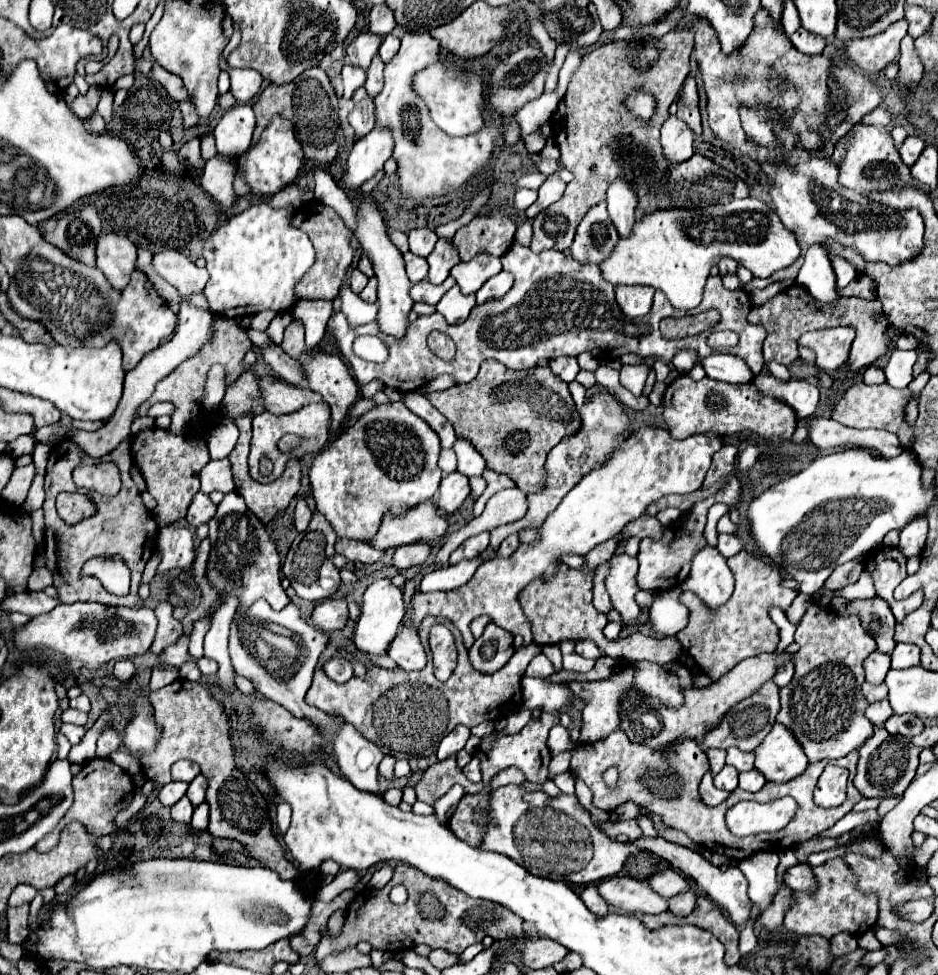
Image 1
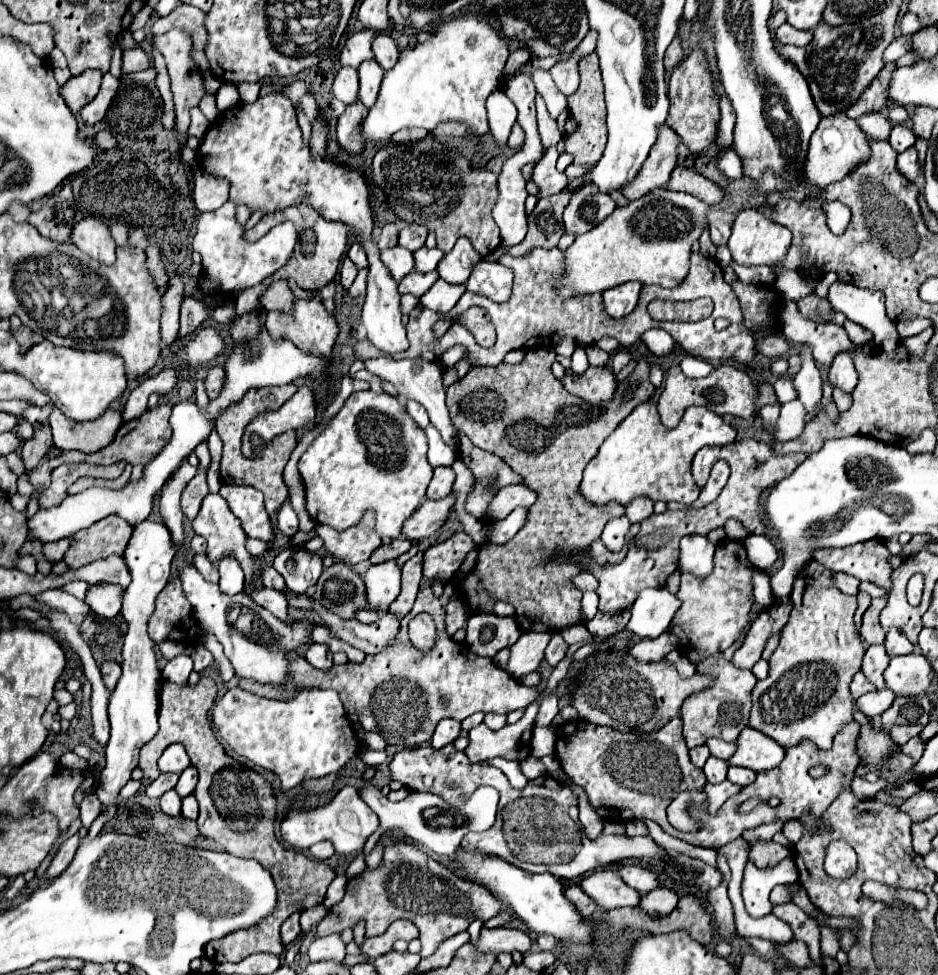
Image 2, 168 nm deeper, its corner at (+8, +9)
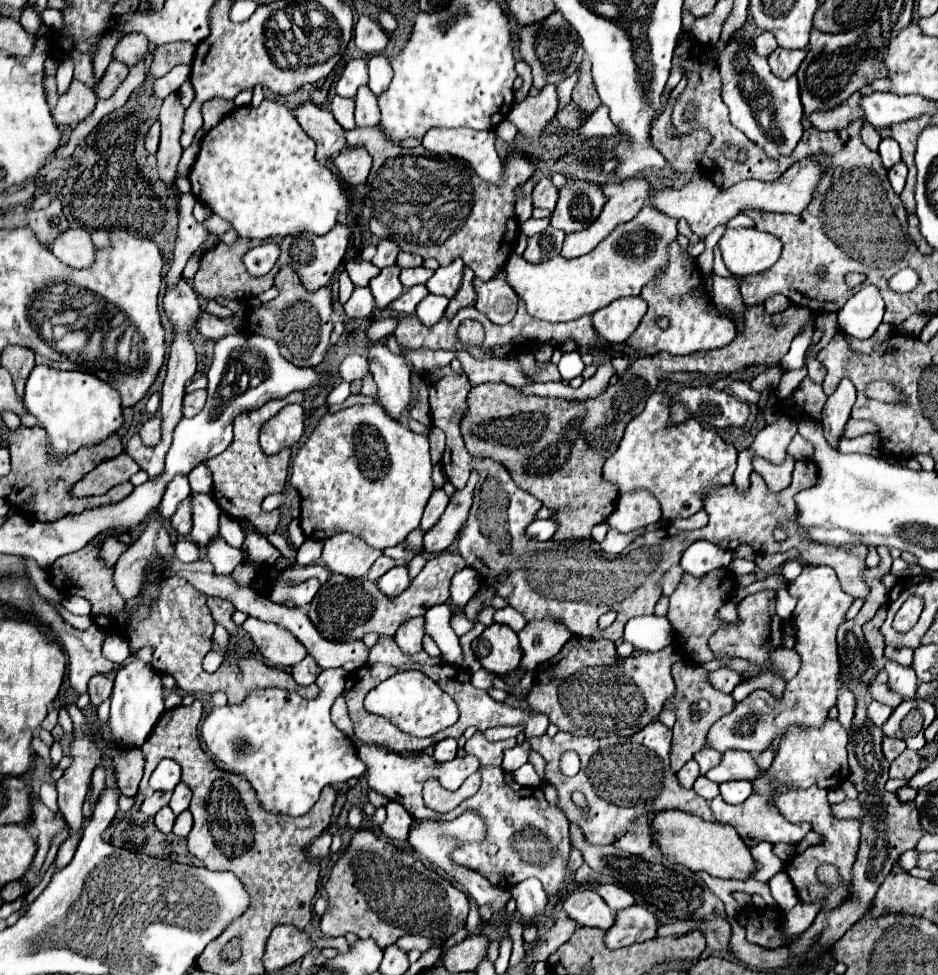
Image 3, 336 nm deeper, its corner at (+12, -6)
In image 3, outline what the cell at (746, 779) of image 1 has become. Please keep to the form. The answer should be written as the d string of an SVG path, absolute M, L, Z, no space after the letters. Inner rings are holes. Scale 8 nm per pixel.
M729 781L719 785L719 795L723 797L725 803L731 803L731 805L743 803L751 793L753 793L751 781Z

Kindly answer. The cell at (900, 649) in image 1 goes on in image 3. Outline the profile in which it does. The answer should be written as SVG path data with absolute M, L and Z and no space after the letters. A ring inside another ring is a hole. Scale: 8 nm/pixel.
M887 645L885 647L885 657L887 659L893 659L901 665L911 665L913 663L913 651L911 647L893 647L893 645Z

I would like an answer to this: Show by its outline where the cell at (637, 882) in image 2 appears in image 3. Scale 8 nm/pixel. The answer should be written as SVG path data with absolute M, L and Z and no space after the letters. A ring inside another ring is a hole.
M599 885L597 887L597 893L601 895L601 899L605 899L605 903L613 909L613 911L619 911L619 909L625 909L629 905L635 903L633 895L629 891L625 891L623 887L617 887L617 885Z

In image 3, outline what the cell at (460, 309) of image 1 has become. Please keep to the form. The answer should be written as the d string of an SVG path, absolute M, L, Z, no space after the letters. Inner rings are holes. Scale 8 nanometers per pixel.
M427 295L427 297L419 303L415 315L421 319L421 323L431 325L431 323L437 323L437 321L443 317L447 305L449 305L449 299L445 299L445 297Z

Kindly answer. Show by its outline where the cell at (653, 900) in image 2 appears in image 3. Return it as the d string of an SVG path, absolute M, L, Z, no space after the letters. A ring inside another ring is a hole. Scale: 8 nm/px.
M631 905L615 913L613 925L605 933L605 945L609 949L629 947L653 939L657 931L657 919L641 905Z

